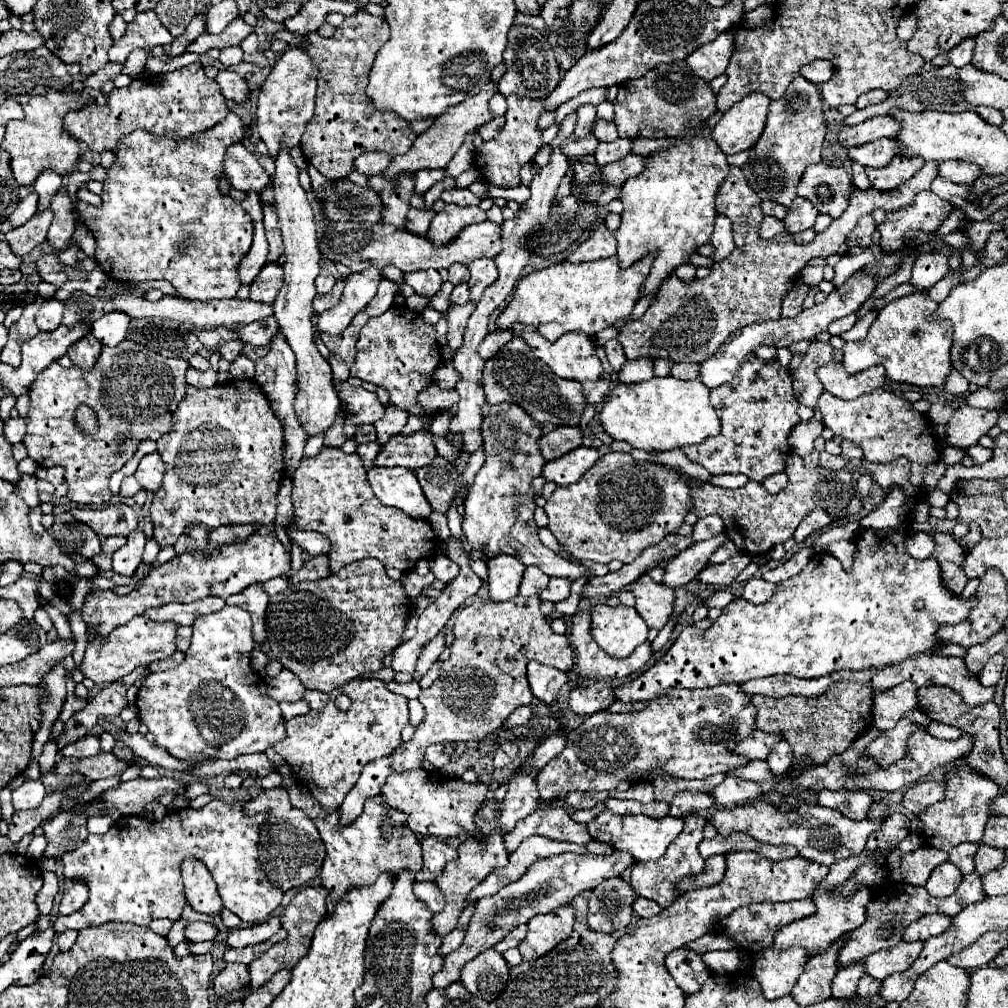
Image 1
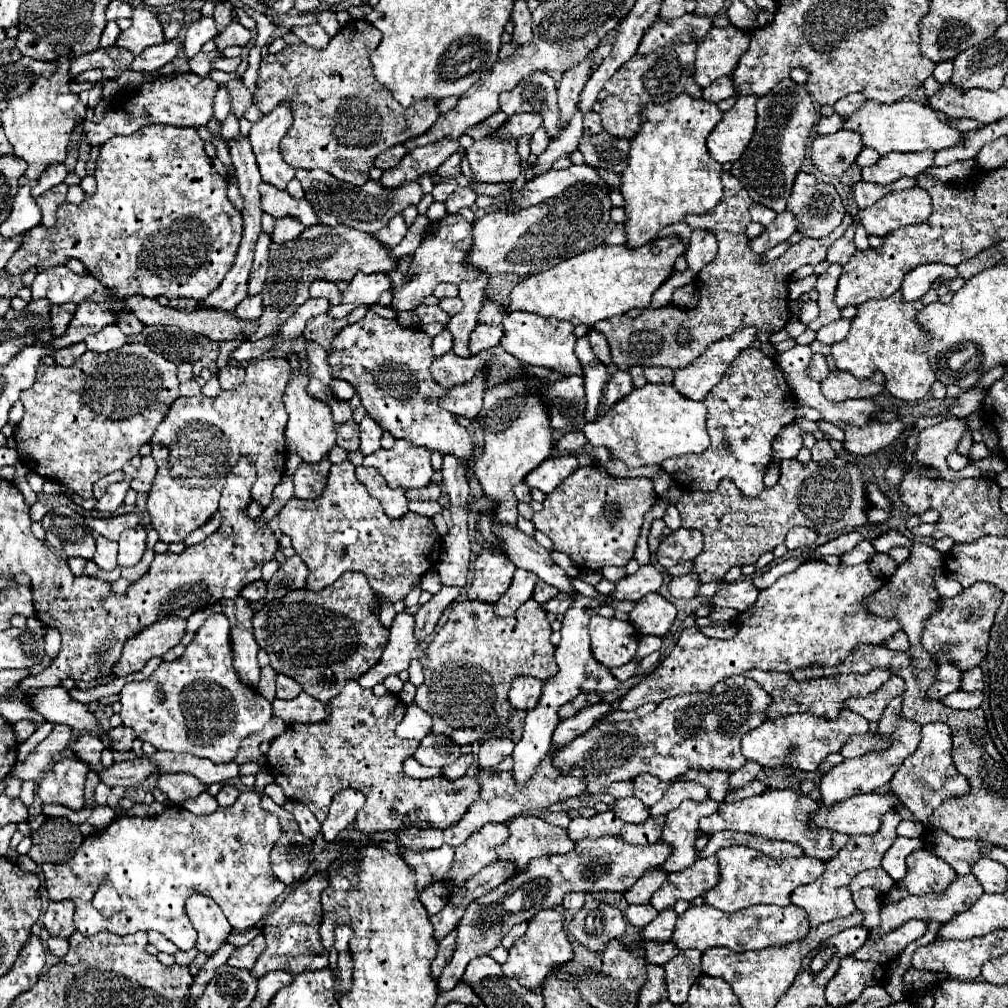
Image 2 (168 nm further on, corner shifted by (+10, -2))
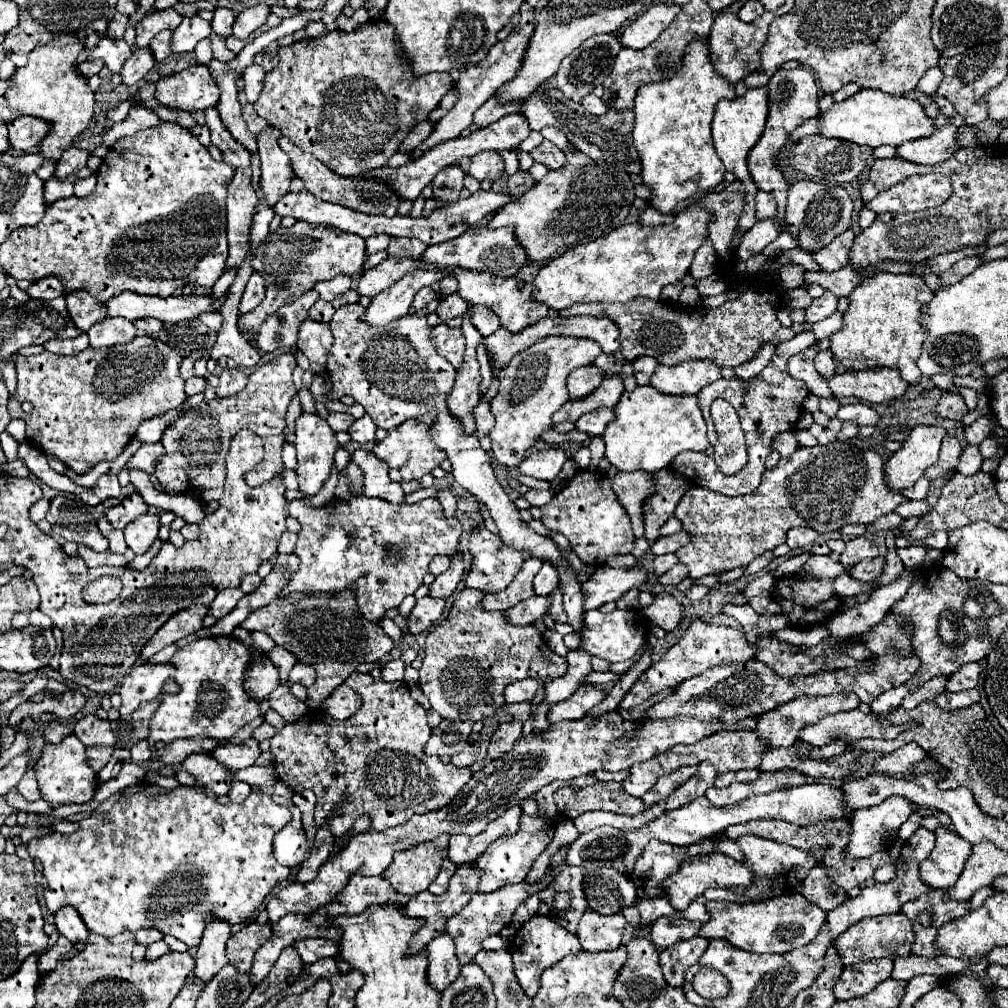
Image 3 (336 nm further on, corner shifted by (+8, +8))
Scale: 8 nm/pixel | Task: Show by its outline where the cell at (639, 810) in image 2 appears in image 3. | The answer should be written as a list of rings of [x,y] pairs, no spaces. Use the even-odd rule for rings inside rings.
[[[596,781],[590,787],[560,787],[554,793],[558,811],[566,819],[576,819],[586,811],[610,811],[618,815],[636,815],[646,809],[642,799],[624,793],[622,783]]]

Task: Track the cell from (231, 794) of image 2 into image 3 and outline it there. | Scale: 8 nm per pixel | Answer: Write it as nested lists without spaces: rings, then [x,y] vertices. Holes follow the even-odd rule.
[[[236,781],[236,783],[232,785],[228,797],[230,797],[230,801],[234,801],[234,803],[242,803],[242,801],[250,795],[250,791],[252,791],[252,787],[250,787],[248,783],[240,783],[240,781]]]

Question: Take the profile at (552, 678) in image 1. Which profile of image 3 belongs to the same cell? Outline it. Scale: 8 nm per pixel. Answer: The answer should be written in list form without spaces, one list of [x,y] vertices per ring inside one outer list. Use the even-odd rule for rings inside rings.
[[[524,679],[524,681],[514,681],[512,685],[508,685],[508,689],[504,689],[504,701],[506,703],[522,703],[522,701],[530,701],[536,693],[536,689],[540,687],[540,681],[536,679]]]

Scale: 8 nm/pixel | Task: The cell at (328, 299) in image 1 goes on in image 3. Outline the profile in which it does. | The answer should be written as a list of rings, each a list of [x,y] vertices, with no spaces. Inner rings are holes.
[[[312,289],[298,301],[280,307],[274,315],[270,315],[262,323],[256,347],[266,353],[274,353],[278,349],[290,349],[296,343],[300,323],[308,317],[308,309],[316,303],[316,299],[318,297]]]

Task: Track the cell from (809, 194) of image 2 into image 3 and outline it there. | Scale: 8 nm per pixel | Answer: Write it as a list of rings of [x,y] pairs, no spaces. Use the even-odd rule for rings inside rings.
[[[798,181],[788,189],[786,231],[798,239],[798,247],[802,251],[814,253],[830,245],[836,235],[844,233],[850,227],[852,211],[852,199],[842,187],[828,185],[826,181]]]

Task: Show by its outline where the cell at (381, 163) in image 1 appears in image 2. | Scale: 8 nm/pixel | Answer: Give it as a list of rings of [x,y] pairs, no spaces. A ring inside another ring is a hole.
[[[398,145],[398,147],[392,147],[392,149],[388,149],[388,151],[382,151],[382,153],[374,159],[374,165],[380,167],[380,169],[390,169],[390,167],[394,167],[404,155],[406,155],[406,149],[404,149],[402,145]]]

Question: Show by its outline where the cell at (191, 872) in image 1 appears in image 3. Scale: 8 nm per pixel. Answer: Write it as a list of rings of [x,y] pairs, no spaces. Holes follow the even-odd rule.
[[[208,921],[202,943],[196,951],[196,967],[194,977],[200,983],[210,983],[218,971],[228,963],[226,959],[226,941],[230,937],[230,925],[224,921]]]

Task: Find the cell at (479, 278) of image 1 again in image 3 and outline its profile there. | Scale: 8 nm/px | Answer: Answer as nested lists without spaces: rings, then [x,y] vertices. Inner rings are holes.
[[[468,313],[464,315],[462,333],[466,337],[464,363],[456,371],[456,381],[446,399],[446,407],[448,407],[448,413],[462,423],[462,429],[468,435],[468,433],[474,433],[474,407],[480,401],[480,381],[482,381],[478,359],[476,359],[476,347],[482,341],[482,335],[470,323]]]

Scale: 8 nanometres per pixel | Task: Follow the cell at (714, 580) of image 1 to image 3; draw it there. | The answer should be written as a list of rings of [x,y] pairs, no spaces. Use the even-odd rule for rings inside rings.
[[[676,563],[670,571],[666,571],[664,575],[658,577],[658,583],[662,583],[662,585],[678,585],[686,577],[688,577],[688,567],[682,565],[682,563]]]

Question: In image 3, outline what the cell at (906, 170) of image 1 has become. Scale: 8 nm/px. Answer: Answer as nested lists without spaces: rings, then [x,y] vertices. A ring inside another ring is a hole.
[[[934,95],[934,101],[940,107],[934,133],[900,145],[898,157],[920,163],[920,165],[936,165],[950,159],[960,149],[958,131],[966,125],[964,119],[956,113],[956,109],[948,101],[944,101],[944,97]]]

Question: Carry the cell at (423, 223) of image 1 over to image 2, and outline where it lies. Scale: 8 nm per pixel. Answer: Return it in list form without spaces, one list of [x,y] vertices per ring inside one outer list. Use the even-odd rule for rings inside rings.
[[[398,213],[396,217],[390,219],[390,223],[388,223],[384,229],[380,229],[380,231],[376,233],[376,239],[378,239],[380,243],[386,243],[386,247],[392,249],[392,247],[396,247],[396,245],[404,239],[406,231],[408,231],[408,225],[404,223],[402,215]]]

